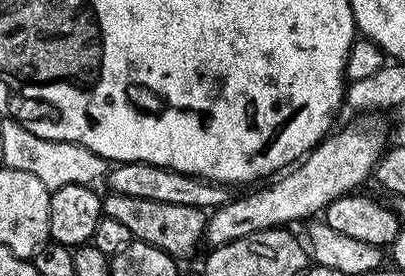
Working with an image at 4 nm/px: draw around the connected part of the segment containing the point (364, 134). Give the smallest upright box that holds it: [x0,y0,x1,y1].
[206,124,384,246]

